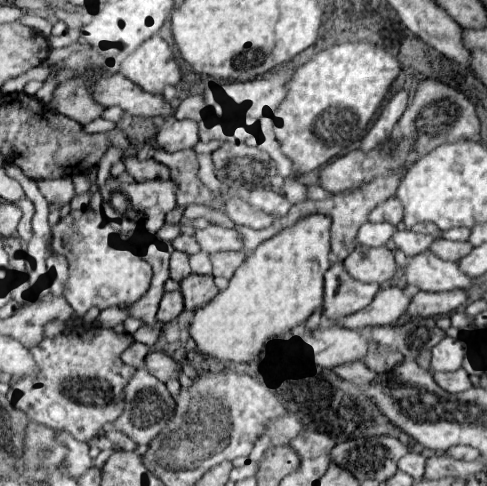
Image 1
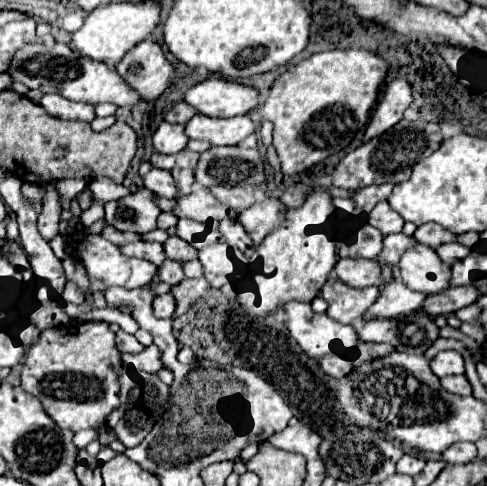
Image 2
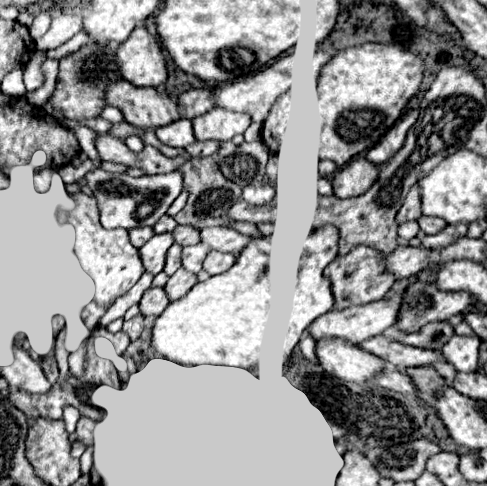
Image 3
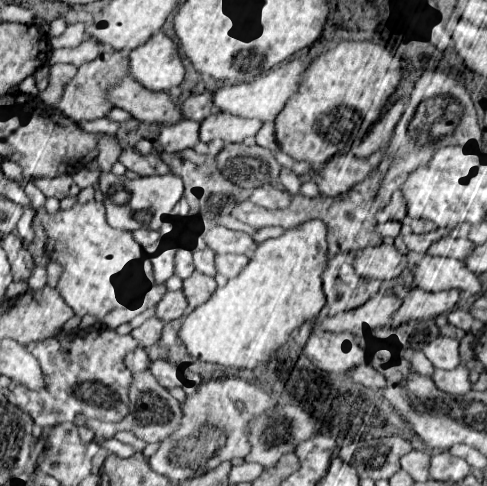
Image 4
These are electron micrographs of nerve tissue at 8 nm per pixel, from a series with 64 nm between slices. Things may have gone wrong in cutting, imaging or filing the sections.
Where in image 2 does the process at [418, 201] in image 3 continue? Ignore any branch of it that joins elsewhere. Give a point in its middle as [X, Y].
[383, 217]

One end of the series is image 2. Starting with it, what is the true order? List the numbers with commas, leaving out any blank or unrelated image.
2, 1, 4, 3

